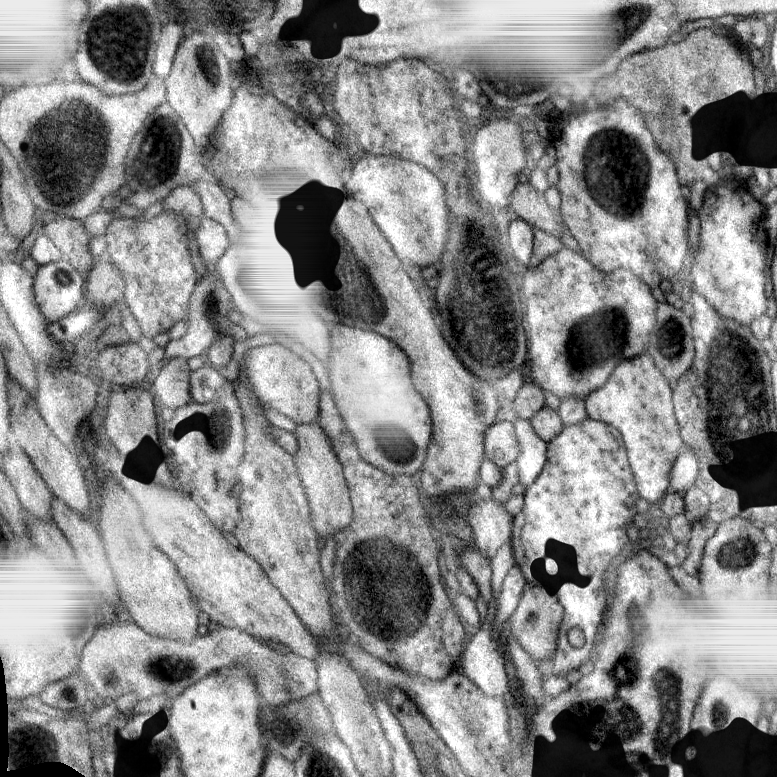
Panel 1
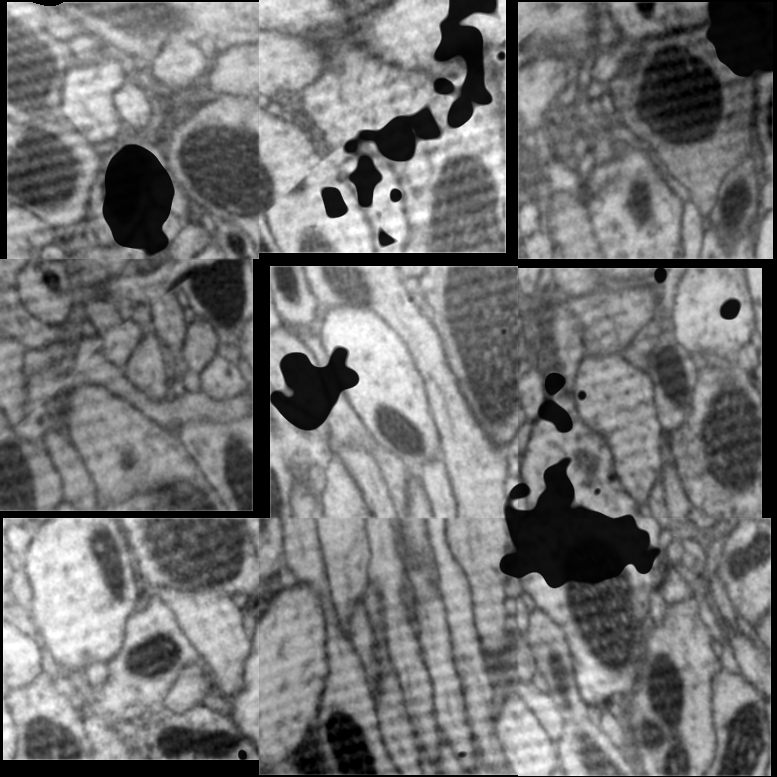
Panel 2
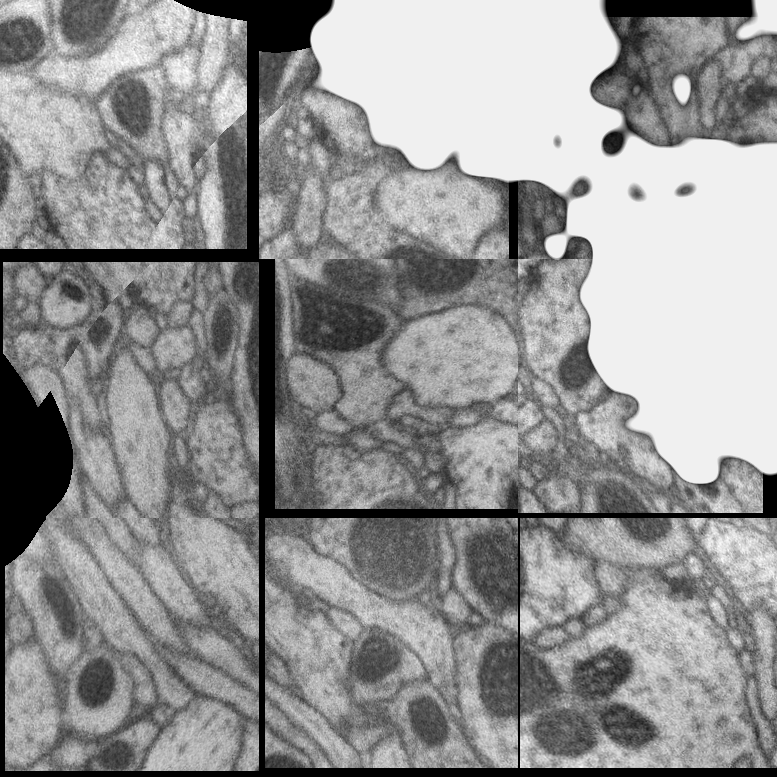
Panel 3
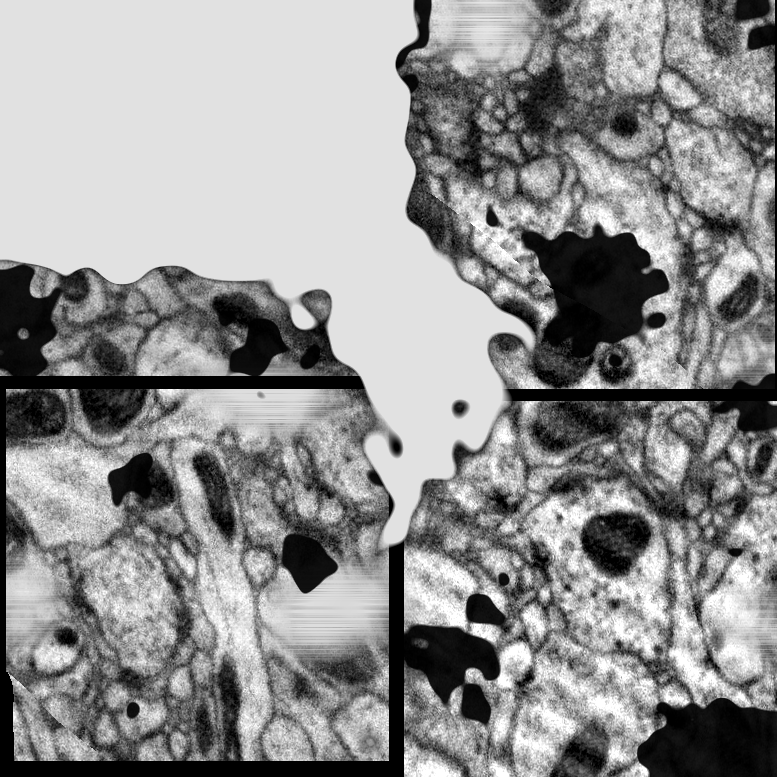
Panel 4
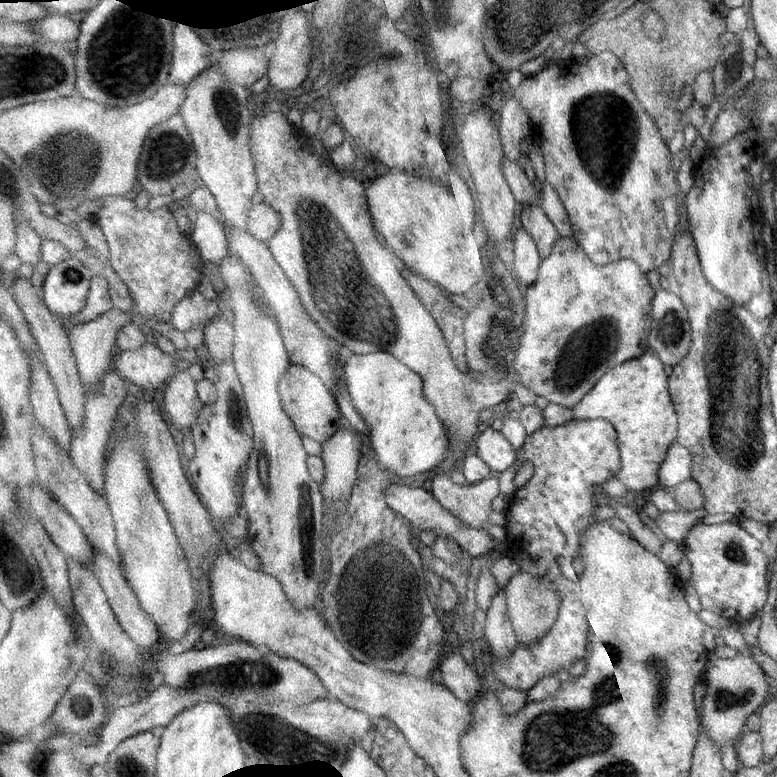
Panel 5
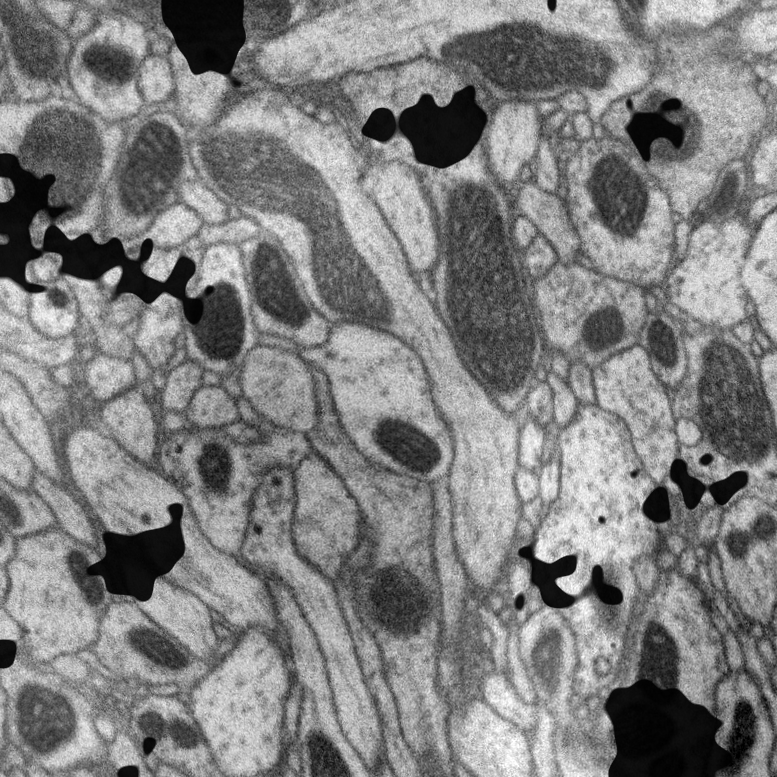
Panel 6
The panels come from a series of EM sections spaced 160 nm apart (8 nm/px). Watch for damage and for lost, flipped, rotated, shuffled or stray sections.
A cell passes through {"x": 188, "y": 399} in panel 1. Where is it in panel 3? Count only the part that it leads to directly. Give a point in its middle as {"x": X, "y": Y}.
{"x": 175, "y": 404}

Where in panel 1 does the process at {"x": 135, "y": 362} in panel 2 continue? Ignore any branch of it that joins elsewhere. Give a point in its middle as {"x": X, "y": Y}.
{"x": 132, "y": 424}

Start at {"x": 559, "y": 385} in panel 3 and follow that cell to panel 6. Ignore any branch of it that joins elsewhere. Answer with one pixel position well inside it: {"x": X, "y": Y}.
{"x": 588, "y": 316}

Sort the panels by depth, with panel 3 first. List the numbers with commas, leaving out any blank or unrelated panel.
3, 4, 5, 1, 6, 2

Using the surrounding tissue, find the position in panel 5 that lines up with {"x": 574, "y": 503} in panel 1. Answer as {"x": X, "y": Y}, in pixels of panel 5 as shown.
{"x": 553, "y": 482}

